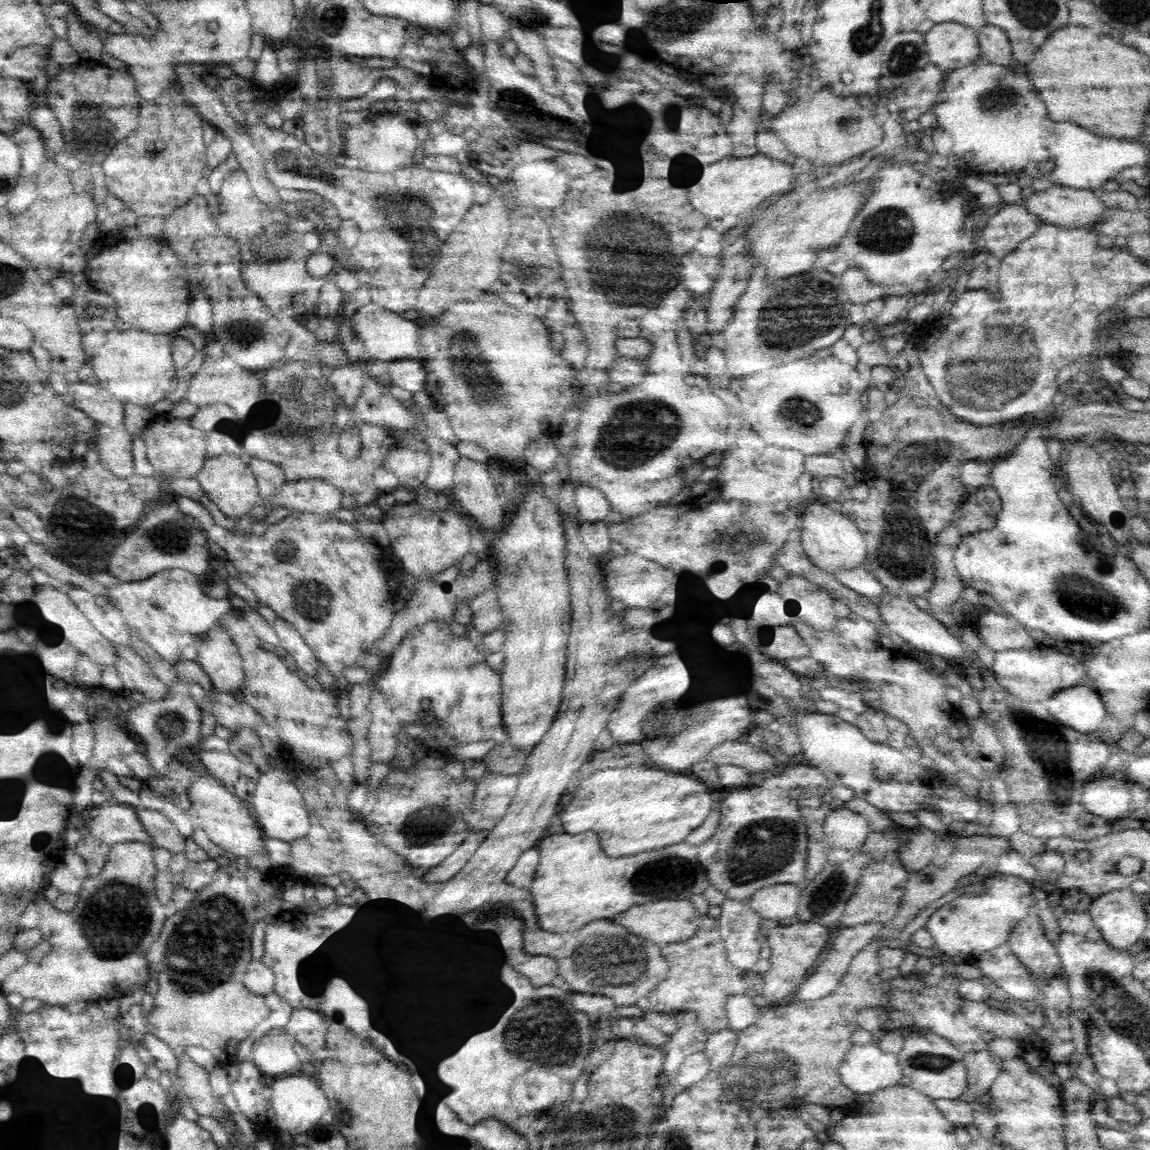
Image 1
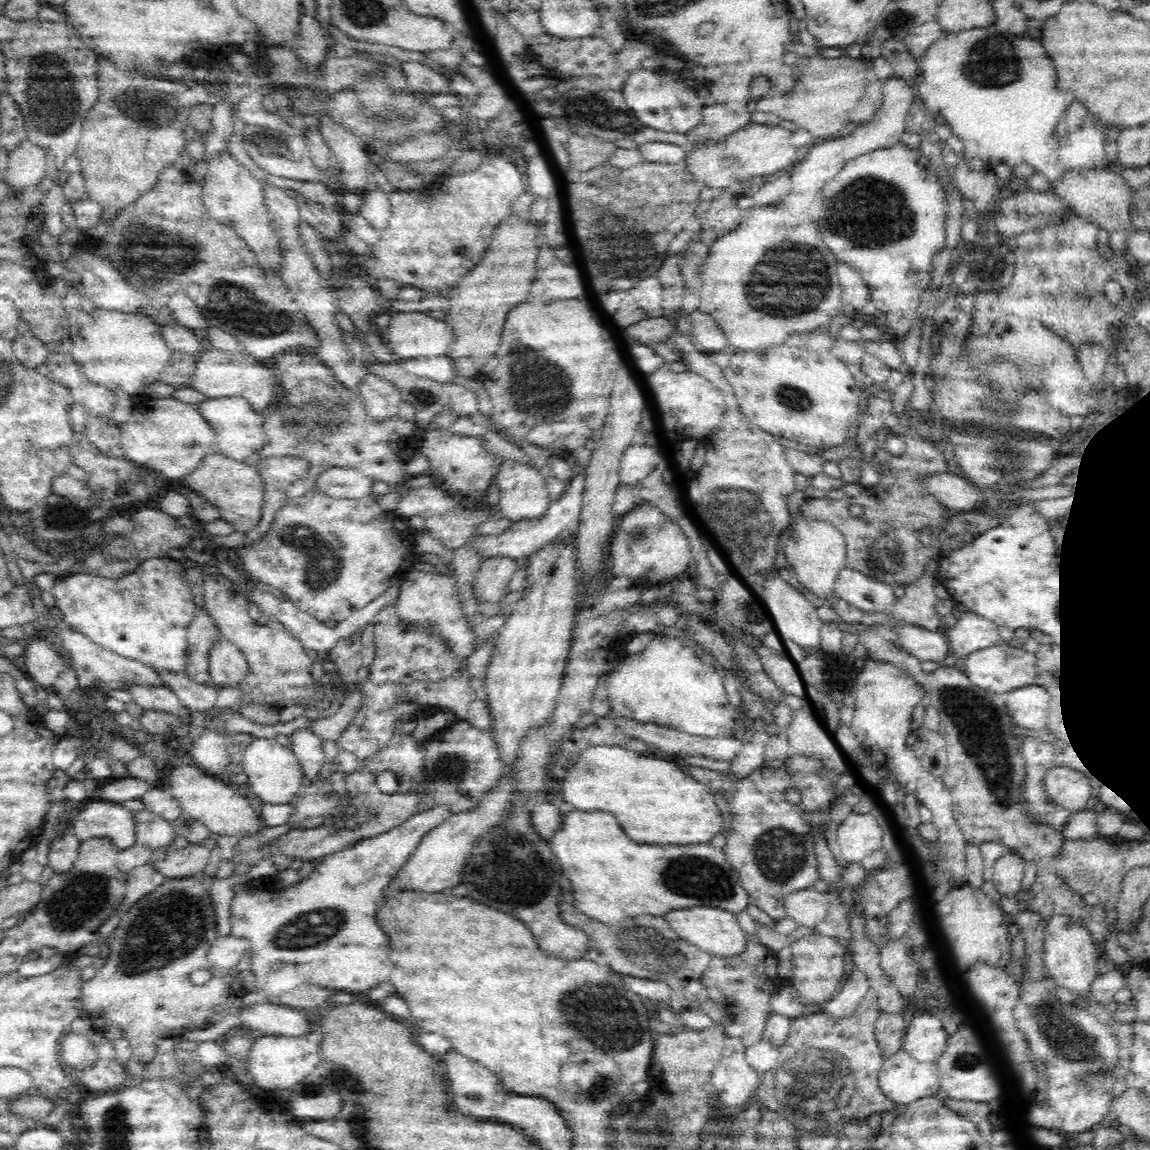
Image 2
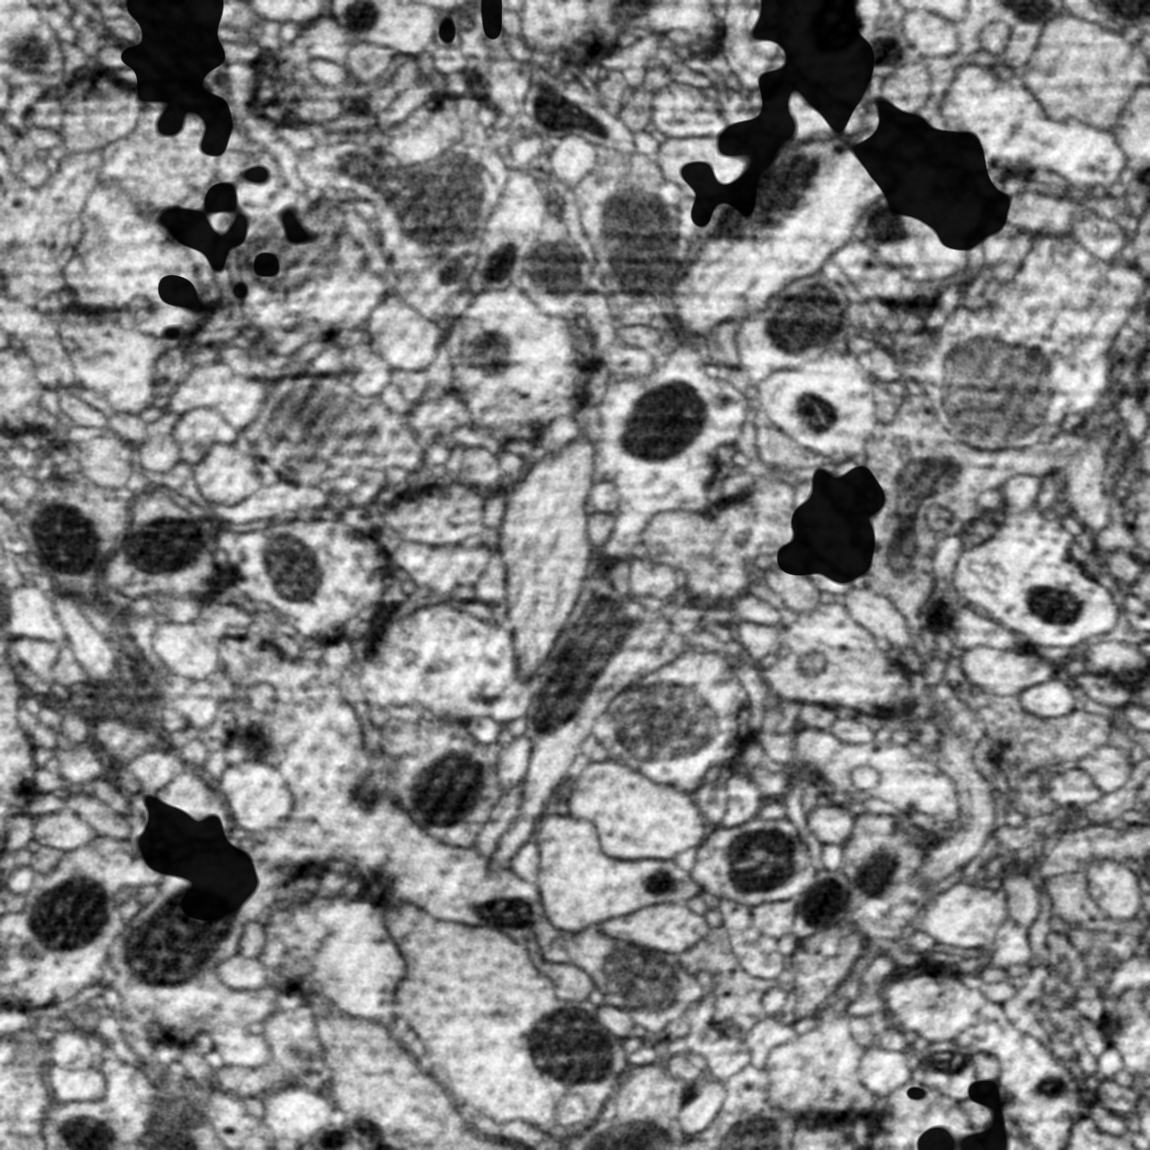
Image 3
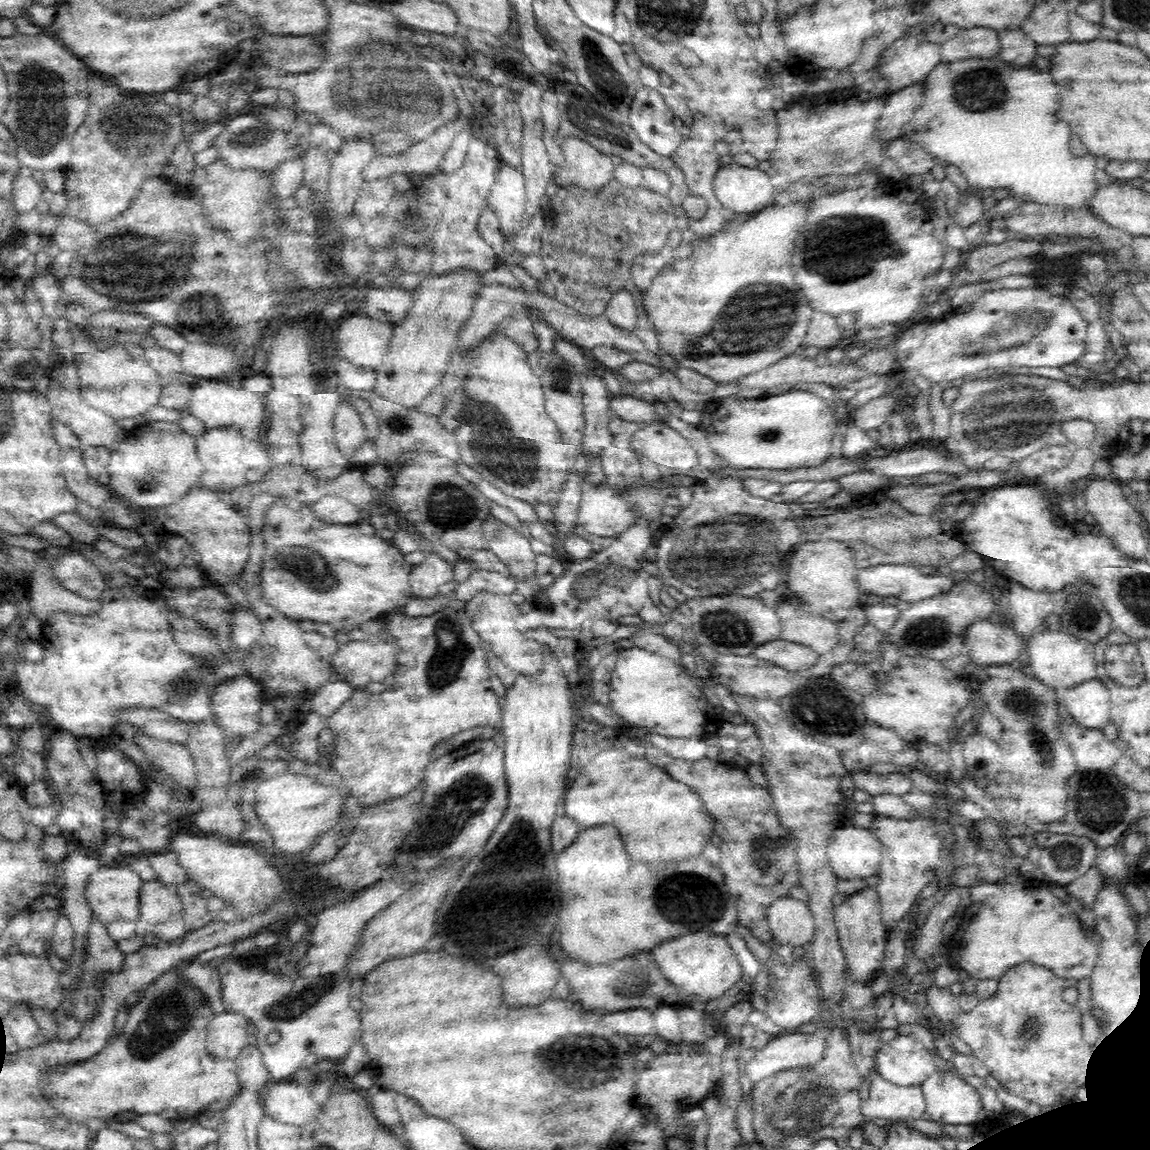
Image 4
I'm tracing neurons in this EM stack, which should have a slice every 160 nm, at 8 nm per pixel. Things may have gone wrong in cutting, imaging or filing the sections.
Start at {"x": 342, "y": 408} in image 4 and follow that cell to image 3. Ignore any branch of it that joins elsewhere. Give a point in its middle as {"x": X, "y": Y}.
{"x": 374, "y": 377}

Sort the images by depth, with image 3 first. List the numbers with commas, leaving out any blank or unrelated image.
3, 1, 2, 4

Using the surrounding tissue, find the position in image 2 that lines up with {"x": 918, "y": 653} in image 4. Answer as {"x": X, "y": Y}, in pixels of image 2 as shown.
{"x": 884, "y": 660}

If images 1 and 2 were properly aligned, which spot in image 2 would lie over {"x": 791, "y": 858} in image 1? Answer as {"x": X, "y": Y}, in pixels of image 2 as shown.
{"x": 810, "y": 863}

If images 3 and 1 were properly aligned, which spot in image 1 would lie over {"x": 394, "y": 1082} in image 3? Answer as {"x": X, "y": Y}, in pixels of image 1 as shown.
{"x": 373, "y": 1072}

